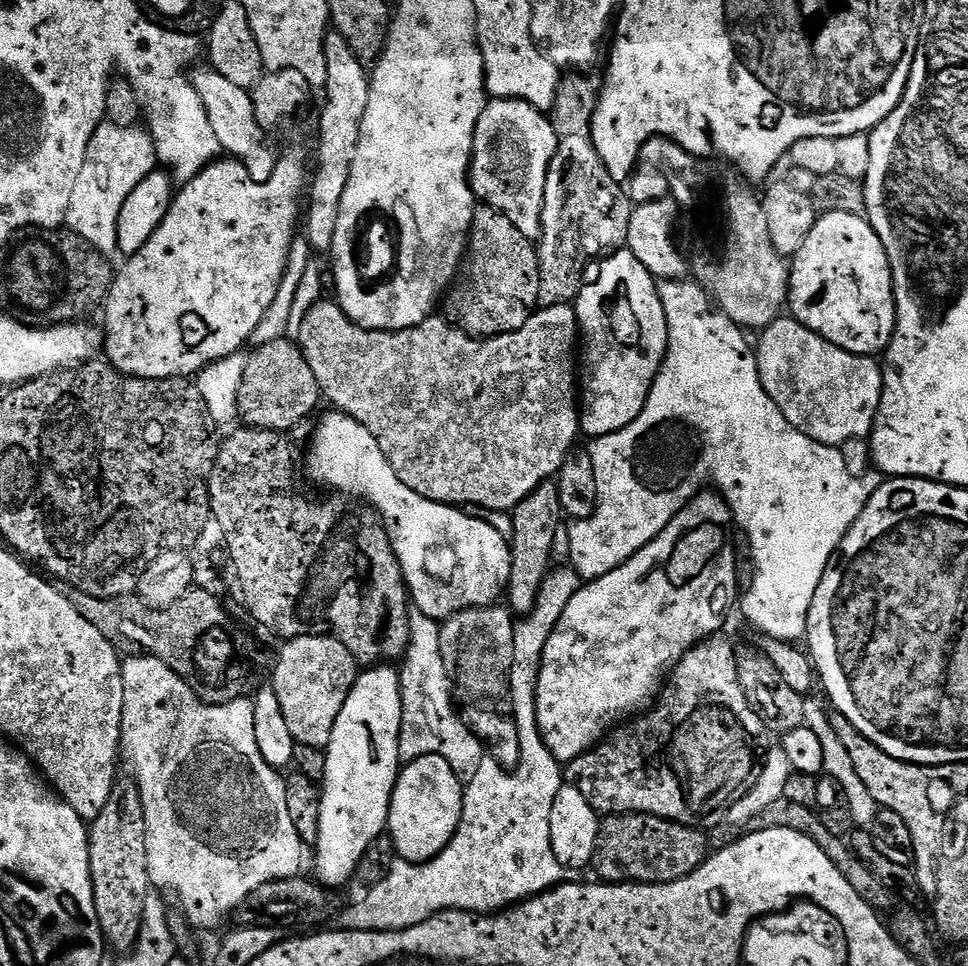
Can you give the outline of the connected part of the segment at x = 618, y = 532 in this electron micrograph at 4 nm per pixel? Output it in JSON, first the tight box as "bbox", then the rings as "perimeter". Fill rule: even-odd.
{"bbox":[567,278,866,642],"perimeter":[[[679,278],[675,280],[665,280],[659,285],[658,291],[660,293],[660,302],[664,307],[664,318],[668,324],[668,353],[664,355],[664,366],[661,368],[660,373],[656,376],[652,382],[652,388],[648,391],[648,397],[644,403],[644,409],[642,414],[638,414],[638,418],[634,418],[634,422],[630,422],[630,426],[626,426],[622,430],[618,430],[614,434],[609,436],[601,436],[591,441],[592,450],[590,450],[590,457],[592,459],[592,470],[594,472],[594,478],[596,479],[596,509],[594,514],[588,520],[573,520],[567,526],[568,528],[568,560],[567,563],[580,575],[581,581],[587,582],[589,580],[597,580],[599,576],[605,576],[610,574],[610,570],[614,570],[618,566],[622,566],[625,562],[634,554],[638,554],[638,550],[642,550],[657,536],[668,523],[678,515],[685,508],[692,499],[700,492],[705,486],[712,485],[715,491],[719,492],[723,496],[725,502],[728,504],[728,509],[732,511],[732,518],[735,527],[740,527],[742,531],[748,535],[748,544],[752,547],[752,564],[756,567],[756,573],[752,576],[752,589],[744,596],[744,616],[761,632],[761,637],[770,640],[787,640],[789,642],[800,642],[805,639],[808,630],[808,611],[810,610],[810,602],[814,602],[814,590],[818,590],[818,582],[822,582],[822,574],[827,570],[828,564],[837,555],[840,543],[844,540],[844,535],[850,530],[850,526],[854,526],[854,522],[860,516],[860,511],[864,508],[864,501],[866,499],[866,488],[864,492],[864,480],[852,476],[848,470],[846,470],[846,464],[842,462],[842,454],[840,453],[839,447],[830,444],[819,444],[814,442],[806,434],[802,434],[794,426],[790,426],[790,422],[786,422],[786,418],[782,414],[782,410],[778,410],[778,406],[774,406],[774,402],[770,398],[770,394],[766,394],[766,390],[762,386],[760,381],[760,375],[758,374],[758,362],[756,361],[756,354],[753,345],[748,345],[745,329],[740,328],[738,325],[733,323],[728,316],[724,315],[723,312],[717,310],[710,303],[710,296],[707,294],[705,289],[701,287],[699,283],[693,282],[688,278]]]}

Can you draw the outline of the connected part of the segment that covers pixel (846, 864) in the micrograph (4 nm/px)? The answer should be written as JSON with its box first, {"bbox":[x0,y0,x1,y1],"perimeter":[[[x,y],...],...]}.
{"bbox":[746,799,892,910],"perimeter":[[[783,799],[774,802],[771,806],[766,806],[766,810],[762,810],[759,814],[754,814],[754,818],[750,818],[750,822],[746,826],[748,832],[761,832],[762,830],[798,830],[798,834],[806,834],[806,838],[810,838],[818,847],[823,850],[830,862],[834,862],[834,866],[838,866],[838,870],[842,874],[842,878],[846,878],[846,882],[850,882],[850,886],[854,886],[854,894],[858,894],[858,898],[862,898],[872,908],[883,910],[892,904],[892,896],[884,889],[884,884],[847,848],[846,845],[838,842],[838,837],[830,834],[830,830],[826,830],[826,826],[820,821],[819,816],[815,812],[809,812],[806,806],[798,806],[798,802],[790,802]]]}

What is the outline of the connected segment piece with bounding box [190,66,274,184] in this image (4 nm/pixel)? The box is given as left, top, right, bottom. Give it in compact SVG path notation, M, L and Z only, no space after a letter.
M204 66L201 72L195 72L193 71L190 76L192 85L206 110L206 118L210 118L210 127L214 130L221 149L229 157L241 160L254 182L259 184L266 182L272 173L274 155L272 156L272 148L264 137L267 136L266 130L254 114L249 89L234 86L234 82L222 78L222 74L213 72L208 66Z

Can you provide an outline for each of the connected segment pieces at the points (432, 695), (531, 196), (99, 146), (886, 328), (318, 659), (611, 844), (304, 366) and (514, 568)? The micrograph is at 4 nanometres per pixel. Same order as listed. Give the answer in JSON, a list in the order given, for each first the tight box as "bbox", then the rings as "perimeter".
[{"bbox":[398,610,486,777],"perimeter":[[[412,610],[408,613],[408,625],[408,651],[404,653],[398,668],[402,694],[400,759],[407,762],[420,756],[438,754],[450,762],[457,776],[471,777],[481,760],[485,759],[486,749],[462,719],[458,708],[452,705],[454,685],[450,679],[450,669],[442,662],[440,624],[426,614]]]},{"bbox":[470,99,558,241],"perimeter":[[[489,99],[476,123],[470,183],[481,205],[496,208],[525,236],[535,241],[546,194],[546,174],[558,140],[551,119],[525,100]]]},{"bbox":[66,122,157,253],"perimeter":[[[107,122],[100,124],[90,138],[90,146],[84,150],[82,170],[76,173],[74,194],[70,194],[66,217],[67,231],[78,233],[97,252],[115,253],[122,204],[130,192],[157,168],[156,145],[143,127],[123,128]]]},{"bbox":[787,213,896,357],"perimeter":[[[823,213],[814,230],[806,234],[802,250],[791,257],[788,270],[787,311],[826,342],[859,356],[879,357],[887,349],[896,329],[896,299],[892,293],[892,271],[878,234],[863,215]]]},{"bbox":[270,634,358,749],"perimeter":[[[331,634],[299,636],[293,640],[285,640],[279,646],[281,647],[280,653],[277,654],[276,665],[272,668],[270,686],[276,695],[282,718],[285,719],[286,730],[290,730],[293,740],[299,746],[327,749],[330,734],[334,730],[334,722],[358,675],[356,660],[350,654],[350,650],[346,650],[346,646],[342,646],[342,642]]]},{"bbox":[590,812,710,884],"perimeter":[[[641,812],[609,816],[599,821],[590,868],[605,884],[669,884],[686,878],[708,859],[710,840],[704,834],[701,829]]]},{"bbox":[237,338,322,434],"perimeter":[[[288,338],[266,342],[266,346],[252,348],[247,357],[237,396],[237,413],[247,427],[288,434],[322,404],[318,378],[314,378],[299,343]]]},{"bbox":[506,483,562,614],"perimeter":[[[555,483],[540,484],[519,506],[512,509],[510,515],[513,522],[510,537],[512,565],[506,581],[506,604],[513,613],[526,614],[534,606],[538,590],[553,563],[552,543],[556,540],[556,527],[559,526],[560,520],[562,521],[560,499]]]}]

